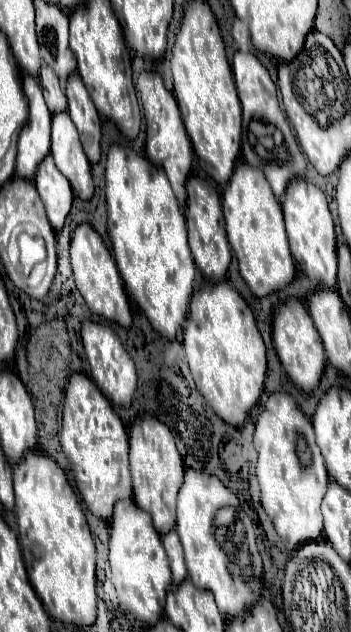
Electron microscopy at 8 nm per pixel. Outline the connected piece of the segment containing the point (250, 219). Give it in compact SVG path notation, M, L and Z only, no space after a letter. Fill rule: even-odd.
M240 160L221 197L228 242L238 258L240 274L248 282L250 290L262 298L284 288L294 278L296 266L286 242L282 206L278 198L274 198L274 192L270 190L262 170Z

